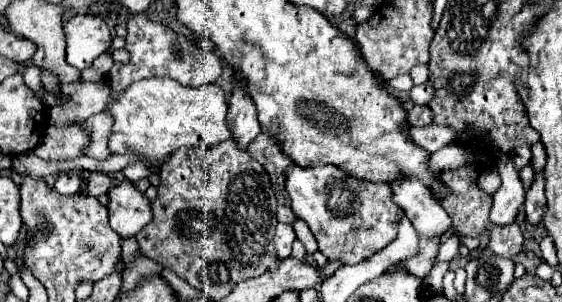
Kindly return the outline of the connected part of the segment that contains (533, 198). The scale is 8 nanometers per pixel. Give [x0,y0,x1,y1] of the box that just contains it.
[524,174,544,224]

